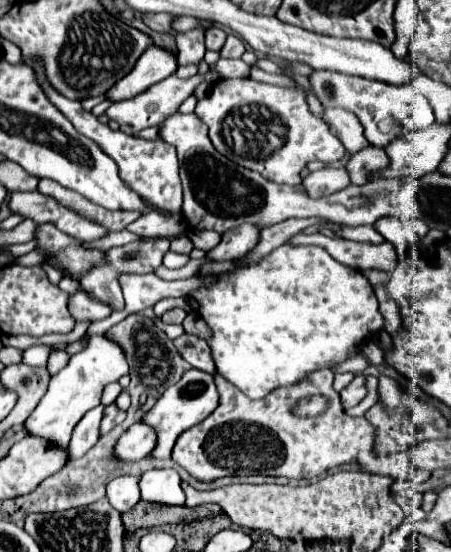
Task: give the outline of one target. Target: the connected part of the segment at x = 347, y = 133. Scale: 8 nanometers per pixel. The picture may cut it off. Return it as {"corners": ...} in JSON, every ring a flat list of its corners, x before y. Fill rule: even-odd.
{"corners":[[324,109,324,121,328,123,330,131,342,141,342,145,346,147,346,151,350,155,368,147,368,141,364,137,364,127,356,119,356,115,352,115,350,111,328,111,328,109]]}

